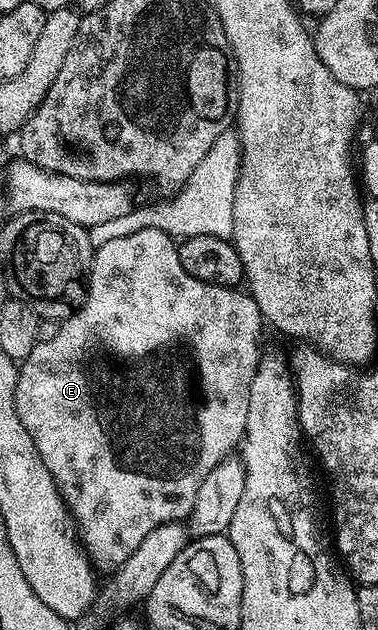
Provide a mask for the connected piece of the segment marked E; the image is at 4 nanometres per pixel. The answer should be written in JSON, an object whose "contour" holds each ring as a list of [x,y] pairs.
{"contour":[[[147,226],[141,230],[134,231],[133,234],[123,232],[117,233],[117,238],[112,238],[109,242],[104,242],[95,247],[92,255],[92,268],[88,272],[86,279],[86,293],[83,302],[79,303],[78,309],[68,318],[63,319],[59,323],[60,326],[56,330],[53,338],[45,337],[43,340],[37,341],[34,349],[28,354],[27,358],[19,363],[18,373],[16,376],[16,411],[22,420],[22,424],[26,428],[26,432],[30,432],[30,436],[34,440],[34,448],[38,448],[38,456],[42,456],[42,464],[46,464],[46,468],[50,472],[50,476],[54,476],[56,487],[60,490],[60,495],[64,498],[69,510],[72,511],[72,517],[76,519],[78,527],[78,537],[84,543],[84,548],[88,552],[88,557],[92,559],[97,567],[110,566],[117,568],[123,564],[125,560],[136,549],[138,544],[142,543],[147,535],[159,525],[167,522],[175,522],[184,520],[191,515],[192,507],[195,504],[195,498],[198,496],[200,485],[206,479],[207,473],[219,462],[231,455],[237,449],[238,443],[243,439],[244,429],[246,428],[246,412],[250,404],[250,384],[254,380],[254,372],[258,368],[262,357],[262,349],[260,350],[260,326],[262,327],[262,315],[258,304],[252,298],[252,295],[240,288],[231,286],[215,286],[213,282],[203,282],[194,276],[190,276],[190,272],[186,272],[186,268],[182,268],[182,260],[180,259],[180,247],[177,239],[171,234],[167,234],[164,230],[159,230],[153,226]]]}

